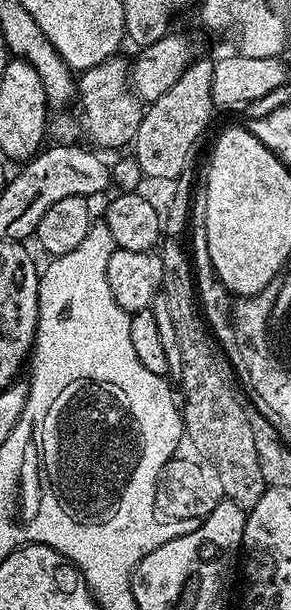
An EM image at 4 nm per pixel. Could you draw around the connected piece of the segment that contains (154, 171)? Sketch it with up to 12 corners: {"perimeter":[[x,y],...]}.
{"perimeter":[[213,61],[145,107],[134,155],[149,181],[183,174],[212,120]]}

